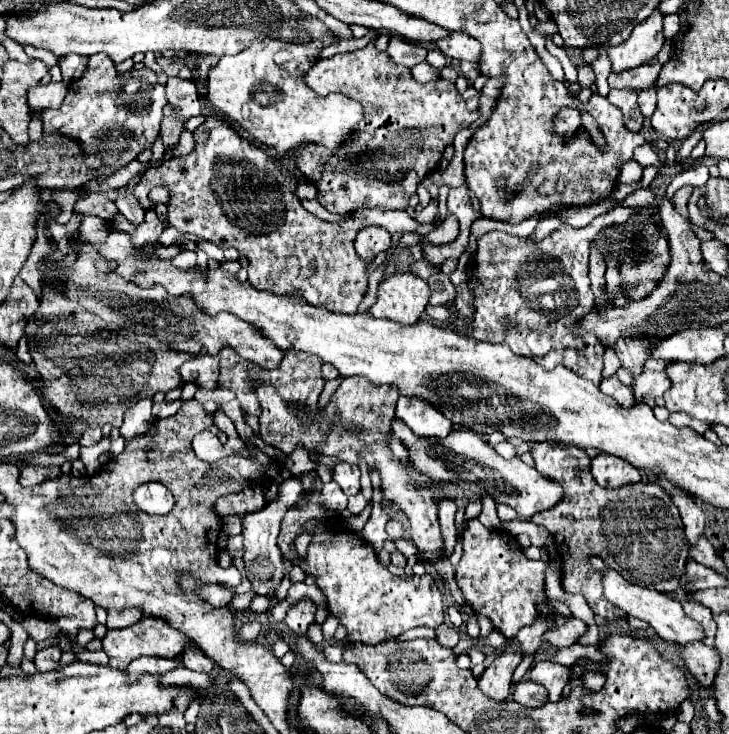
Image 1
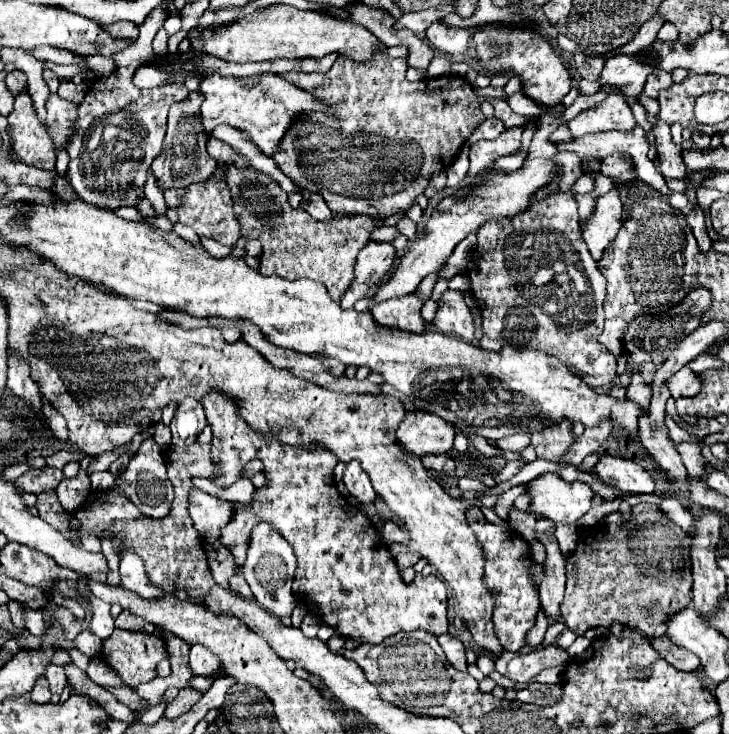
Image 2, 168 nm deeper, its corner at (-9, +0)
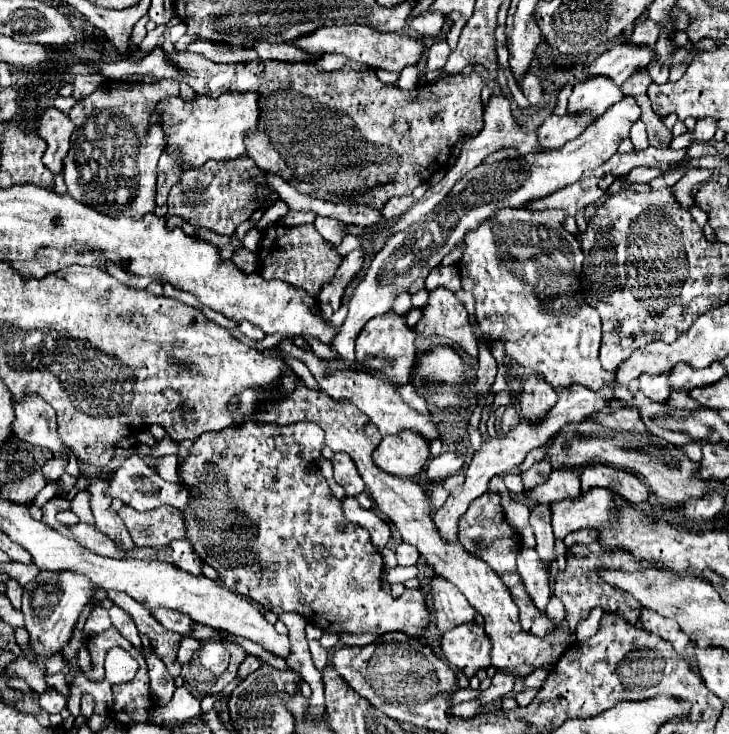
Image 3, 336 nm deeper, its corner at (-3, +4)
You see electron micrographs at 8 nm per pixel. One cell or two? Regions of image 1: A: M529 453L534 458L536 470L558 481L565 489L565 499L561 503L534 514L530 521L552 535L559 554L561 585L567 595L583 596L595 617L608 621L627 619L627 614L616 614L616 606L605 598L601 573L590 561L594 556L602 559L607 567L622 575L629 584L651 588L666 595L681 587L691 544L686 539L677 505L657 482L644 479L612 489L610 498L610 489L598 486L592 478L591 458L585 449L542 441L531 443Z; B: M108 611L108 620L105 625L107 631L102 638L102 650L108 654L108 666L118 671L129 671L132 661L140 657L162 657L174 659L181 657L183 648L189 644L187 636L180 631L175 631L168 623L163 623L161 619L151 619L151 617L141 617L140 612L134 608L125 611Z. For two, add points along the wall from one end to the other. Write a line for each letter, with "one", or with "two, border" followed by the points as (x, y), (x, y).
A: one
B: two, border (140, 616), (137, 622), (131, 625), (107, 629)

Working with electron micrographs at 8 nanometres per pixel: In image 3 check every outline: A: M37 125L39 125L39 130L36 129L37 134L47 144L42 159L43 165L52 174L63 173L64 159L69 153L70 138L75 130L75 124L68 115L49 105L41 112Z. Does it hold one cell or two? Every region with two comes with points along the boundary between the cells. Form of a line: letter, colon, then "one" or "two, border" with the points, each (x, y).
A: one

